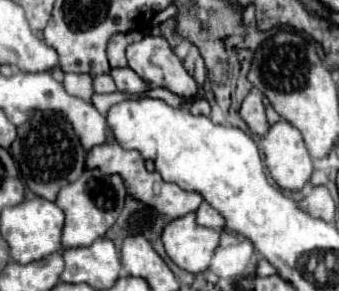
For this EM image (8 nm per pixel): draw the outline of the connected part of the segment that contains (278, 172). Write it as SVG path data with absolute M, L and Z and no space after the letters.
M278 121L270 127L262 139L266 167L272 179L284 191L302 191L314 171L312 157L308 155L302 135L286 121Z

